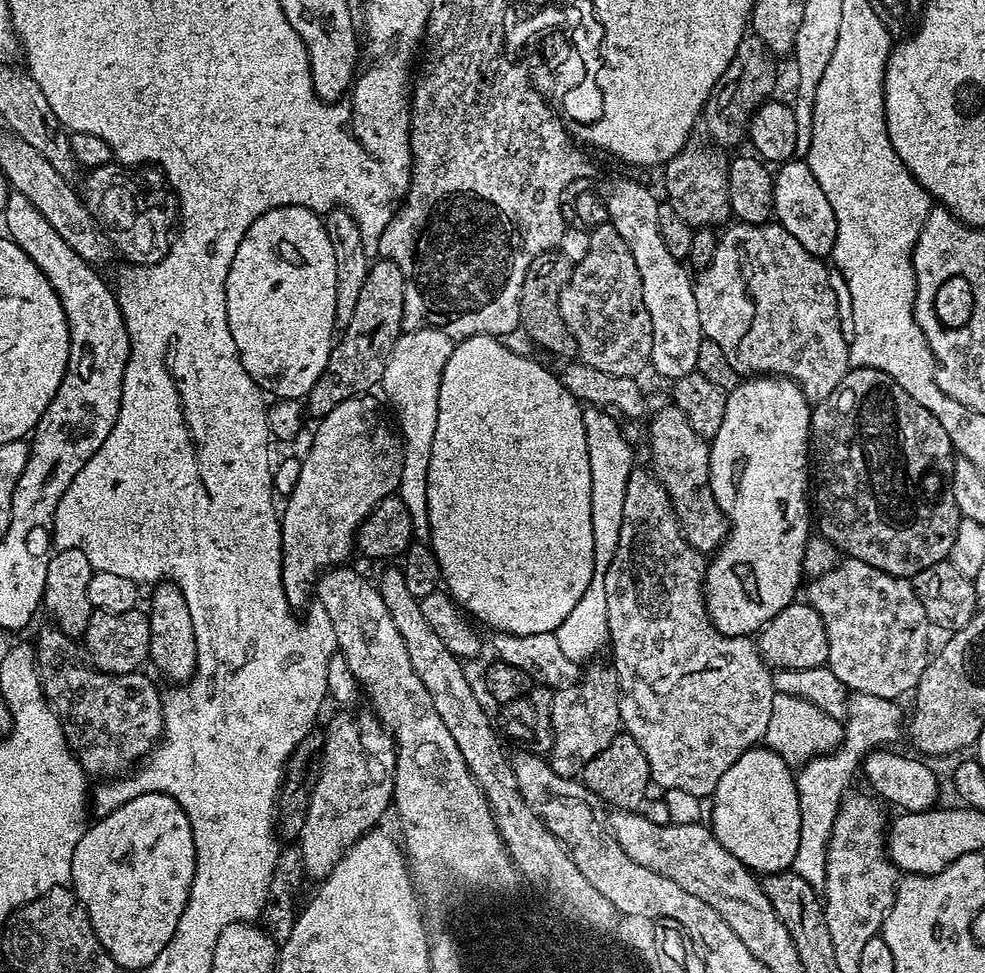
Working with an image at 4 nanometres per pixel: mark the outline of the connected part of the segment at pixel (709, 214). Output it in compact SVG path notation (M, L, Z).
M689 142L685 144L684 149L662 168L664 188L668 191L667 203L671 204L672 209L686 223L692 225L693 229L715 229L716 224L725 223L724 225L727 225L732 216L730 190L728 189L729 157L715 143L707 143Z

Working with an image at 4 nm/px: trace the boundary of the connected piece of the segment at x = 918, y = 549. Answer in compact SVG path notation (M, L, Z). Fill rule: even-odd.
M849 367L842 382L834 386L830 398L815 401L812 408L810 460L814 465L814 512L820 515L818 532L845 557L866 562L891 576L911 578L926 570L926 566L934 566L948 558L962 517L959 510L948 514L936 512L936 508L954 502L950 495L900 496L902 484L896 450L906 450L908 460L914 456L918 470L920 464L936 466L938 470L952 470L954 449L950 434L942 430L942 422L938 422L926 406L918 406L906 390L898 390L898 382L894 382L890 374L882 374L877 368ZM892 410L898 410L898 424L890 416Z

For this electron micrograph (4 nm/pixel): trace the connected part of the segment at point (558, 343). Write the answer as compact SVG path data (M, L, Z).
M558 250L543 252L538 258L534 258L534 262L530 262L520 291L520 328L522 332L525 332L538 347L545 348L546 351L553 352L556 356L568 356L564 358L572 358L577 355L576 344L569 336L568 327L562 322L560 313L560 295L566 282L570 282L573 267L574 261L566 258L566 254L562 254Z

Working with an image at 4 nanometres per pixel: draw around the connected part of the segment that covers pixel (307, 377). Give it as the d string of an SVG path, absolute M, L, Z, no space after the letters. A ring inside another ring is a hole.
M282 206L262 214L246 230L246 238L238 245L238 254L234 254L234 262L230 262L230 274L226 274L226 318L230 322L230 334L234 338L234 346L238 346L238 354L246 374L254 378L254 382L260 387L261 392L276 400L303 401L308 392L318 382L322 370L326 370L326 362L332 353L334 333L337 331L336 307L336 279L334 278L334 246L330 246L330 234L326 234L326 226L323 219L313 209L302 206Z

